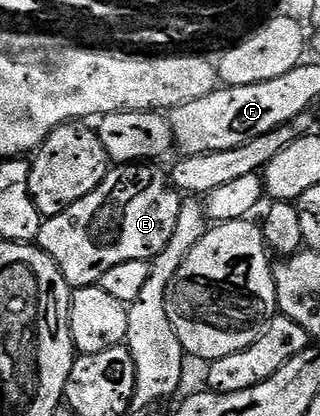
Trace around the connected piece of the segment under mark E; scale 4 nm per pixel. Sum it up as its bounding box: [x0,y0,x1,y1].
[38,164,182,288]

